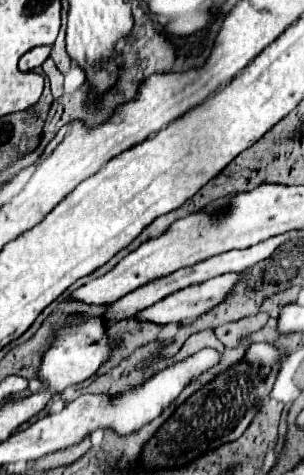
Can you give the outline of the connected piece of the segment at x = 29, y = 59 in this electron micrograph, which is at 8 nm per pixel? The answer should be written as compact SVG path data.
M38 46L38 48L32 48L30 52L26 52L22 58L20 58L20 64L18 68L22 72L28 72L28 70L34 70L36 66L40 66L50 54L50 46Z

